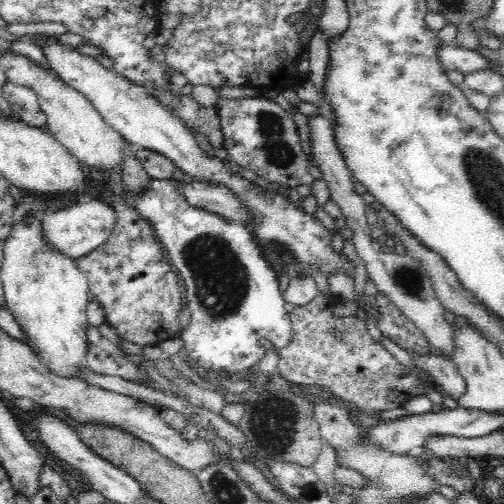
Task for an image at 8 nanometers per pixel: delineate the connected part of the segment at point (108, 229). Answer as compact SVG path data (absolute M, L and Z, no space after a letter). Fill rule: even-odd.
M92 199L86 203L71 205L63 210L46 211L39 216L42 229L44 229L42 232L44 241L56 251L60 251L75 261L103 245L116 226L116 211L113 211L106 200Z

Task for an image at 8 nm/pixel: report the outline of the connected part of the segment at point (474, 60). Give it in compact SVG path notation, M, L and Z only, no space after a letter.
M455 43L444 45L438 48L437 56L440 65L448 71L457 71L464 75L478 72L478 70L490 69L489 59L481 56L476 51L470 51L459 47Z

